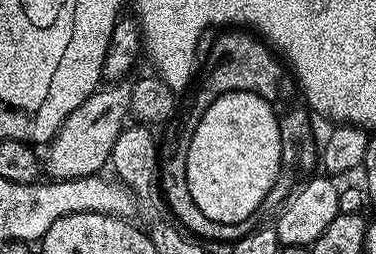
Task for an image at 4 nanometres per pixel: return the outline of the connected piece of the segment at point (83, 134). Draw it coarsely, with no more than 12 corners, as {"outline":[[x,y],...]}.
{"outline":[[132,86],[96,90],[47,147],[54,180],[96,176],[130,118]]}

